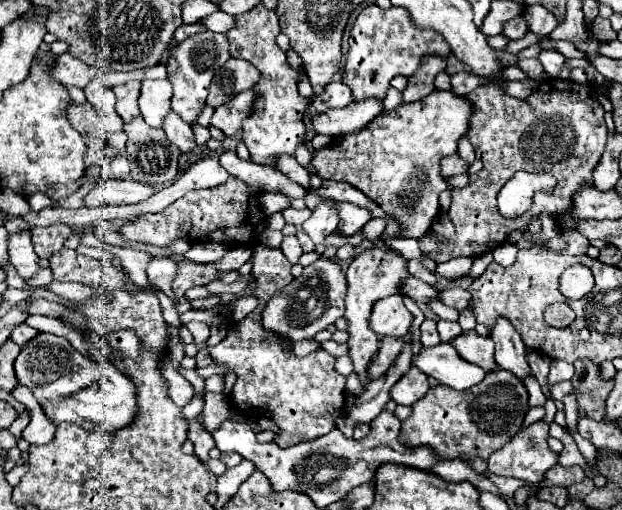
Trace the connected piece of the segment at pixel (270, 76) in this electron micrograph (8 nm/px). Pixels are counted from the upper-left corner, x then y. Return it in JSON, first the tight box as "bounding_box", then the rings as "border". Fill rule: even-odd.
{"bounding_box":[227,4,309,168],"border":[[[263,4],[253,10],[237,16],[237,24],[227,32],[231,44],[231,56],[243,58],[259,68],[261,80],[255,84],[255,92],[259,94],[259,102],[255,104],[255,112],[243,122],[243,142],[251,152],[251,160],[255,164],[275,168],[275,160],[279,154],[295,154],[295,150],[307,142],[307,126],[303,122],[309,100],[299,96],[297,92],[297,72],[287,64],[285,52],[275,44],[279,34],[279,20],[273,10],[267,10]]]}

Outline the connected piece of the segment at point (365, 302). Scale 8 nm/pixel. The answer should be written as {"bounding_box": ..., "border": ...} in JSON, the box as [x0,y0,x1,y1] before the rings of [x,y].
{"bounding_box":[345,240,409,384],"border":[[[373,240],[373,246],[363,250],[357,258],[353,258],[351,266],[347,268],[347,282],[349,282],[349,290],[347,290],[347,298],[345,298],[345,318],[349,322],[347,332],[351,334],[349,344],[349,356],[353,360],[355,372],[359,374],[361,382],[365,384],[367,380],[367,364],[373,360],[373,356],[379,350],[379,336],[375,332],[371,332],[369,328],[369,314],[371,314],[371,306],[373,302],[397,294],[399,292],[399,284],[403,284],[403,280],[409,276],[407,272],[407,260],[403,258],[401,252],[393,250],[391,246],[387,246],[385,240]]]}

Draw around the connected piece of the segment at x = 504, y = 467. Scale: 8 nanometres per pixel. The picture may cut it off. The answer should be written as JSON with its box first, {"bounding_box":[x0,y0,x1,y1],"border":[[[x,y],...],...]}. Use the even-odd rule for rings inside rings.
{"bounding_box":[487,420,559,484],"border":[[[543,420],[533,422],[531,426],[527,426],[525,430],[521,430],[517,436],[511,438],[509,444],[505,444],[499,452],[493,452],[487,460],[487,468],[489,472],[497,474],[497,476],[511,476],[511,478],[521,478],[529,484],[543,484],[545,482],[545,474],[549,468],[559,464],[559,454],[553,452],[547,444],[549,438],[549,424]]]}

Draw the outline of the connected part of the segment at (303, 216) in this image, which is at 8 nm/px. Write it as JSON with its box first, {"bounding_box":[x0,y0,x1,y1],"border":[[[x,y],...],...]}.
{"bounding_box":[283,208,311,226],"border":[[[285,208],[283,212],[283,218],[287,224],[293,224],[293,226],[301,226],[309,216],[311,216],[311,210],[309,208],[303,208],[303,210],[295,210],[295,208]]]}

